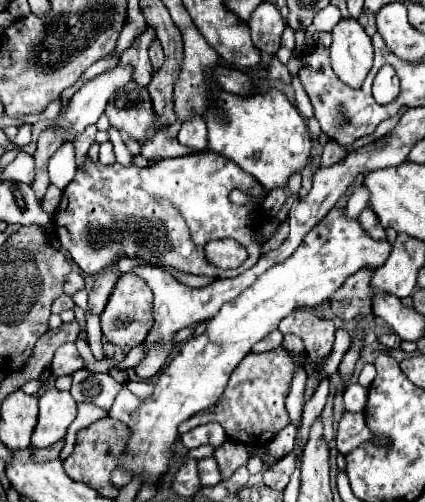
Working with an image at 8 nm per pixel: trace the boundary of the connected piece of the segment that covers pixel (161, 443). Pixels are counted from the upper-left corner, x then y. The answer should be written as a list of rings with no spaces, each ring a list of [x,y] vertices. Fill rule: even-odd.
[[[334,208],[308,232],[308,236],[304,236],[302,244],[290,258],[266,270],[254,286],[246,288],[238,298],[226,302],[220,312],[206,322],[206,332],[202,336],[192,336],[184,344],[180,354],[164,370],[170,374],[158,376],[152,404],[138,400],[124,384],[122,392],[108,410],[110,418],[128,424],[132,430],[128,456],[120,460],[120,466],[132,474],[140,474],[142,480],[150,478],[156,484],[170,470],[178,424],[218,402],[230,372],[258,340],[276,330],[278,322],[292,310],[322,306],[348,276],[362,266],[382,266],[388,254],[390,244],[386,240],[372,240],[356,220],[348,220],[344,210]]]

